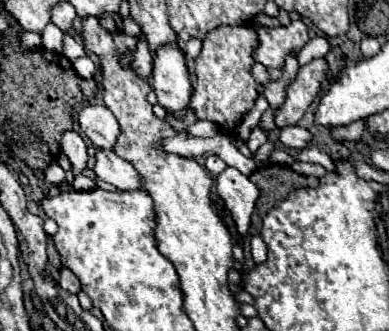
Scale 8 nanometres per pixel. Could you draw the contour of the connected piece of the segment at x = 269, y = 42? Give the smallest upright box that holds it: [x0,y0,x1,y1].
[254,20,310,68]

